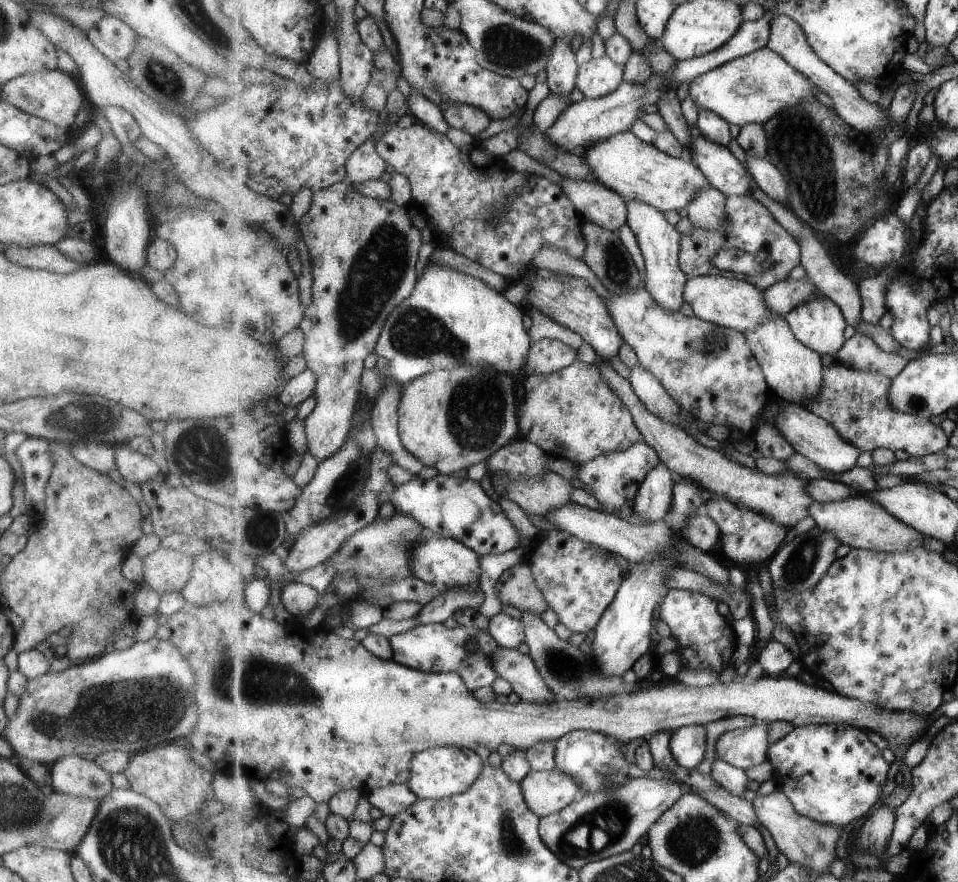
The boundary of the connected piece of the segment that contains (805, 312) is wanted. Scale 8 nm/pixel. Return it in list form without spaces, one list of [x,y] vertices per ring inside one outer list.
[[[823,294],[797,306],[785,318],[796,337],[819,354],[835,357],[848,340],[845,338],[848,320],[844,310]]]

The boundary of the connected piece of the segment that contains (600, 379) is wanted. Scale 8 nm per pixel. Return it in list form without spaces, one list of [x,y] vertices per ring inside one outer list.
[[[577,359],[571,366],[554,373],[523,376],[522,382],[525,397],[520,402],[518,413],[521,436],[542,446],[552,457],[567,458],[576,465],[583,466],[602,454],[626,451],[645,441],[632,412],[594,363],[588,364]]]

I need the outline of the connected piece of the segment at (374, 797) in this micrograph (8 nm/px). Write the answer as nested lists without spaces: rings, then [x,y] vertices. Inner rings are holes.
[[[408,783],[392,784],[372,790],[370,794],[366,794],[366,798],[371,806],[392,817],[407,810],[421,800]]]

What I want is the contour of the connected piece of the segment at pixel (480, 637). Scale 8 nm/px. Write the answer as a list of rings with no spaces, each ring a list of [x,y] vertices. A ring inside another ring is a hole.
[[[442,623],[419,624],[411,630],[398,632],[390,638],[394,650],[393,660],[402,665],[428,673],[455,671],[461,674],[469,690],[475,692],[481,687],[492,686],[498,676],[493,666],[493,653],[501,647],[497,639],[487,631],[473,627],[457,626],[445,628]],[[469,640],[476,641],[474,651],[467,650]]]

